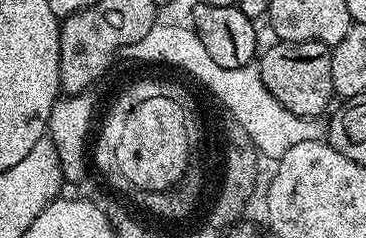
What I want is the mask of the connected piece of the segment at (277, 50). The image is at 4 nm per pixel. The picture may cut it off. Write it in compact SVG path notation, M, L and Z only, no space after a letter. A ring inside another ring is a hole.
M280 40L272 43L260 51L259 69L261 79L283 104L295 116L300 118L317 118L325 109L330 109L329 101L334 101L333 85L331 84L331 56L332 49L323 45L322 42L282 42ZM329 106L329 107L328 107Z

